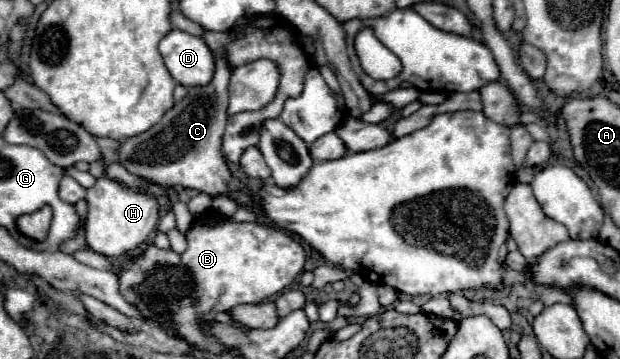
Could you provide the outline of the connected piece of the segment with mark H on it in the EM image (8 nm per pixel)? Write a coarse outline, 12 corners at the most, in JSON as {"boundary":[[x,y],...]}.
{"boundary":[[99,177],[87,247],[121,257],[157,227],[157,199]]}

